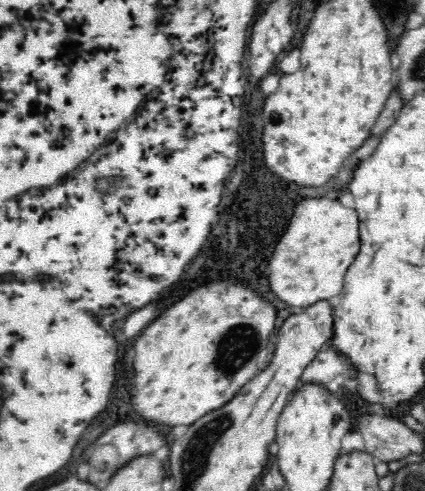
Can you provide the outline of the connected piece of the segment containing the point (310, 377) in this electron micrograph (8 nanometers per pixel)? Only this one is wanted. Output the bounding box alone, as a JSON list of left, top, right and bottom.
[298,347,358,392]

